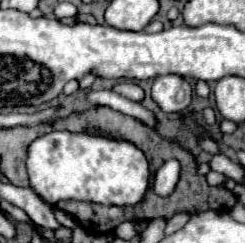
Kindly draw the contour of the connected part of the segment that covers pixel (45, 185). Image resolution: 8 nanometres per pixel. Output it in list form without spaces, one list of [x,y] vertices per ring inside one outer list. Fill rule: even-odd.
[[[53,130],[31,142],[27,150],[27,174],[29,188],[49,206],[55,206],[59,200],[83,200],[107,206],[137,204],[149,186],[149,162],[135,144],[67,130]]]

